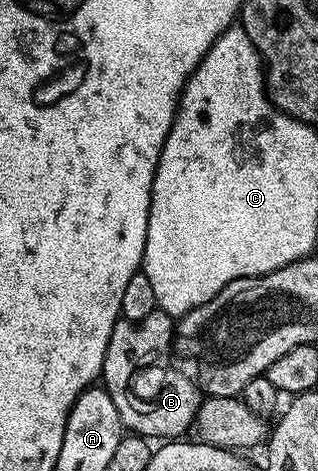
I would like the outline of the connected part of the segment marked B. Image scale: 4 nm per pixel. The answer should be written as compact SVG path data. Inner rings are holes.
M160 311L147 315L142 321L118 320L107 347L107 355L103 359L101 377L103 387L111 395L115 403L115 411L119 411L121 424L126 430L146 439L181 439L185 433L194 428L197 413L201 409L203 394L194 378L183 370L177 369L175 358L175 321Z

